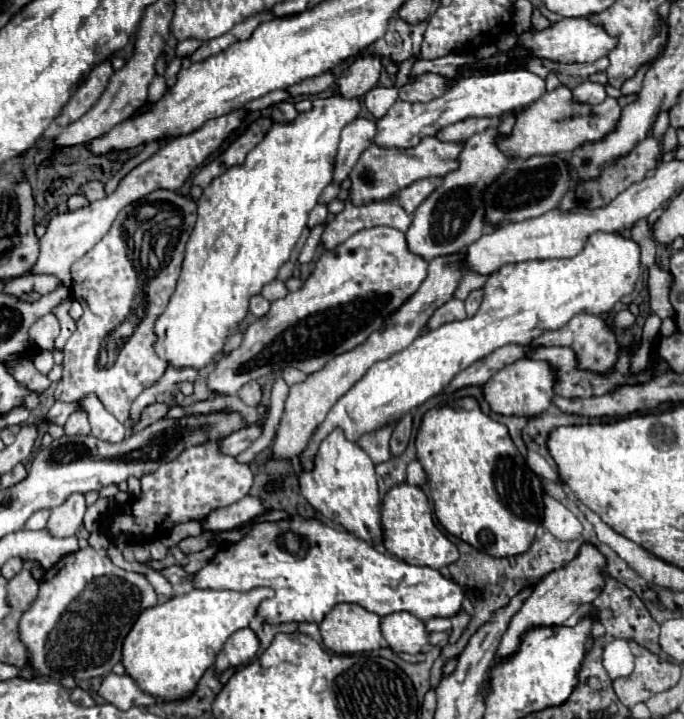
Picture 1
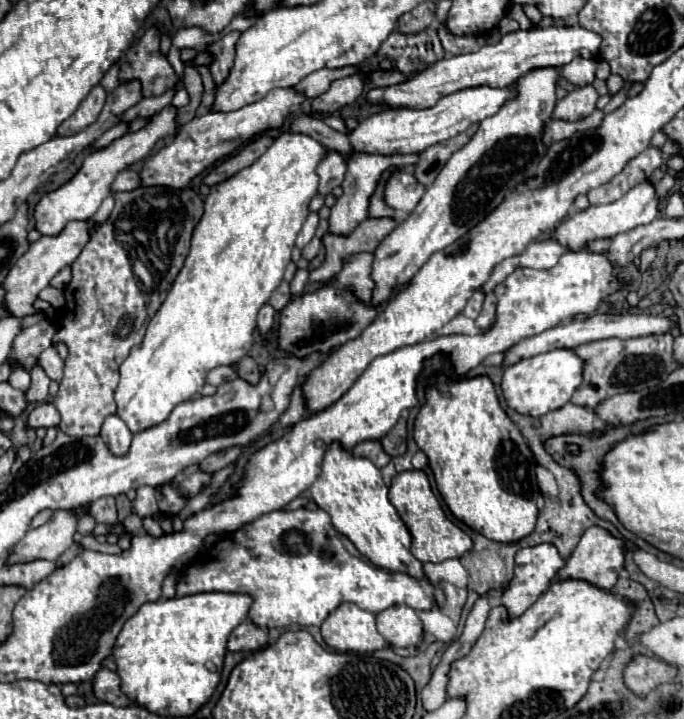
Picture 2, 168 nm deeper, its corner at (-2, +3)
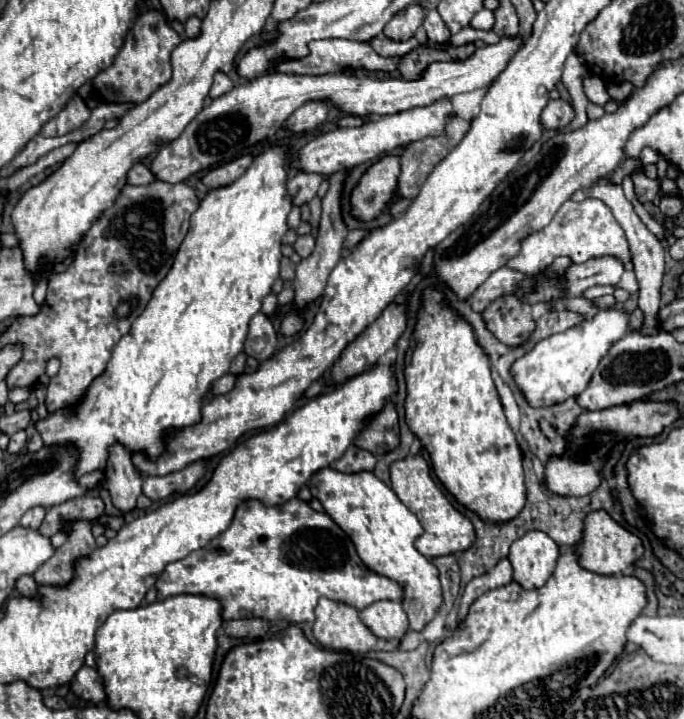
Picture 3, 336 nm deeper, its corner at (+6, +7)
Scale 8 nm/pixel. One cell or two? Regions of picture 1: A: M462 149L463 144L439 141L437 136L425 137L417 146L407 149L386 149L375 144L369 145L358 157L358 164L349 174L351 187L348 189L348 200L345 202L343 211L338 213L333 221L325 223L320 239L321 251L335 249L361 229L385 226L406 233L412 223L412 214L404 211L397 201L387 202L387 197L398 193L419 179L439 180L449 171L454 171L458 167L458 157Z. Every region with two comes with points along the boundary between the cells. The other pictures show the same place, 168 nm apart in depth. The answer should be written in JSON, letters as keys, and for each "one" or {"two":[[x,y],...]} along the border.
{"A":{"two":[[347,200],[356,205],[363,205],[376,200],[385,200]]}}

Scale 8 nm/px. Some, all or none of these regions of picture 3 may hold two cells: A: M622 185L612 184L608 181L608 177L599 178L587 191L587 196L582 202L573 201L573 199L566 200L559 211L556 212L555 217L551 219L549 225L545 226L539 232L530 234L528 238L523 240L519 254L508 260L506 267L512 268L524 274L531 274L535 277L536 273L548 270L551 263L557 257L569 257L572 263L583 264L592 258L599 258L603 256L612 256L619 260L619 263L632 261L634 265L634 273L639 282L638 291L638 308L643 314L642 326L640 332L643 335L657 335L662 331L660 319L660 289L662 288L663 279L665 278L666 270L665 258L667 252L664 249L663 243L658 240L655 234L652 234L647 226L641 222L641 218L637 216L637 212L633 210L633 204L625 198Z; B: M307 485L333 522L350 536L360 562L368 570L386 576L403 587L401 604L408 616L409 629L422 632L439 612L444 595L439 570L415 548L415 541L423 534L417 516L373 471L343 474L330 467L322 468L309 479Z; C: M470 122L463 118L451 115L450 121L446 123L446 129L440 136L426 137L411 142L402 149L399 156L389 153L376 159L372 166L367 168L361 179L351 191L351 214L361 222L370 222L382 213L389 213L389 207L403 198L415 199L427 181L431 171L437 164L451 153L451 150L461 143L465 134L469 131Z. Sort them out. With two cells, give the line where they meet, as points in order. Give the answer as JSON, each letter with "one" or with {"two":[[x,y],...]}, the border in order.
{"A":{"two":[[587,196],[600,199],[610,209],[612,216],[623,230],[632,260]]},"B":"one","C":{"two":[[399,156],[399,173],[394,193],[390,202],[382,208],[383,211]]}}

